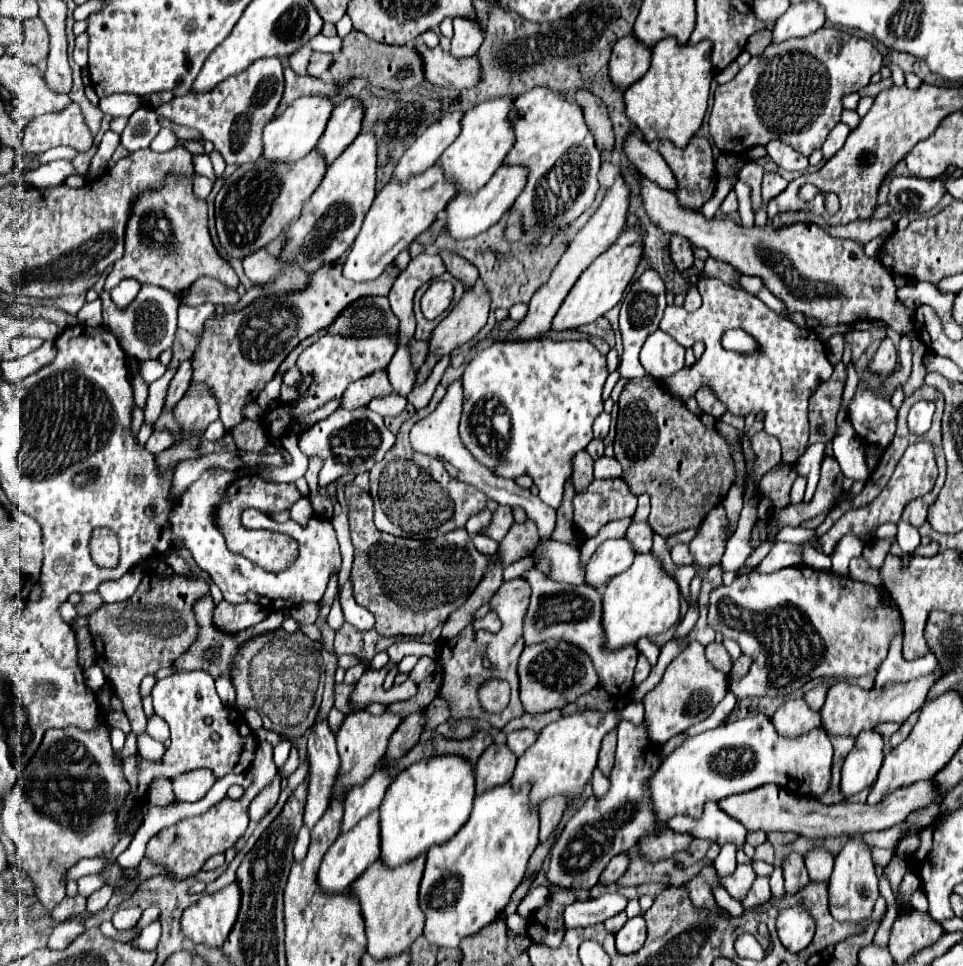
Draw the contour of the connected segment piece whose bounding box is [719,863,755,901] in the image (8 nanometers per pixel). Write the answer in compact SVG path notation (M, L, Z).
M747 863L747 865L737 865L737 869L735 869L733 875L719 877L719 885L721 885L723 889L727 889L727 893L729 893L733 899L741 901L741 899L747 895L747 889L749 889L749 885L753 883L753 879L755 879L755 873L753 873L751 865Z

